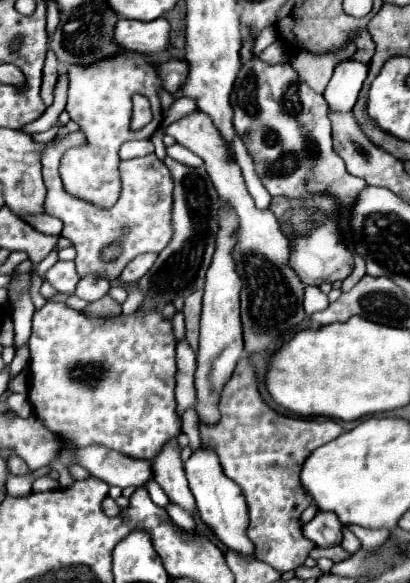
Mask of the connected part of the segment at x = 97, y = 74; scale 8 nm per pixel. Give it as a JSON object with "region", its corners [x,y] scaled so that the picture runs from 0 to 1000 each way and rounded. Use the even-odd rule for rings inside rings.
{"region":[[[283,91],[268,98],[254,98],[244,105],[229,105],[224,111],[171,111],[166,115],[166,136],[171,136],[171,149],[166,149],[166,177],[161,177],[161,190],[171,194],[171,204],[185,208],[195,214],[195,221],[205,225],[215,249],[190,252],[190,256],[171,256],[156,269],[151,269],[151,283],[146,283],[146,300],[151,310],[166,324],[166,331],[224,345],[229,352],[244,355],[263,355],[278,352],[293,331],[293,300],[283,293],[283,259],[293,256],[298,245],[322,242],[322,238],[366,238],[371,228],[390,218],[395,211],[395,184],[390,184],[390,153],[400,153],[390,129],[380,125],[380,111],[371,108],[371,101],[361,94],[346,91]],[[322,163],[351,163],[361,166],[366,180],[371,180],[371,208],[341,221],[341,225],[322,225],[317,221],[317,204],[322,204]]]}

